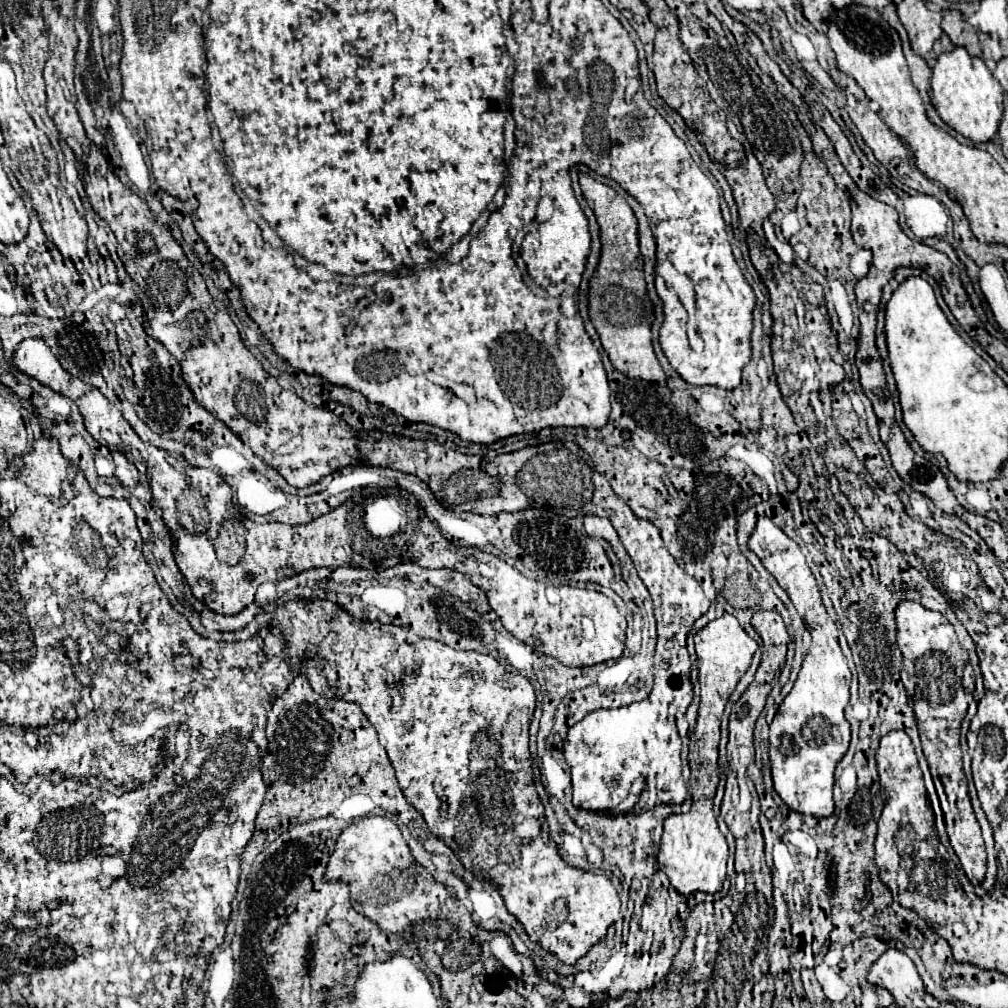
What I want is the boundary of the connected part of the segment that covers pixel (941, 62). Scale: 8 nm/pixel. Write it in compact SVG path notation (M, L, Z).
M955 47L937 57L931 77L931 103L951 129L975 143L985 143L995 137L999 119L1003 117L1003 87L983 59L969 55L965 47Z

